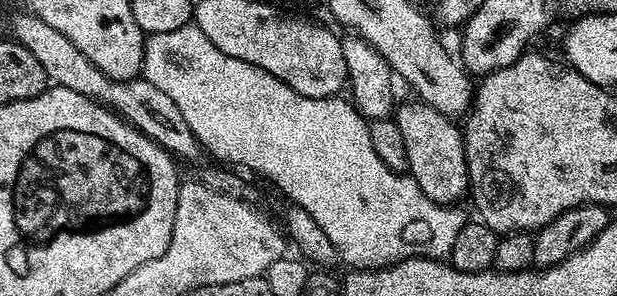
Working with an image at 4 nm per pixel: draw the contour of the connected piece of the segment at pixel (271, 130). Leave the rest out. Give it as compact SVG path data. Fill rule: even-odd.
M197 25L149 36L142 75L176 101L199 146L210 150L218 158L215 160L238 169L247 167L271 179L291 199L291 204L300 205L310 213L337 249L341 262L346 262L350 269L373 272L380 267L391 267L402 259L445 260L460 229L468 222L468 215L461 211L461 206L433 203L409 174L393 171L380 161L379 154L372 149L370 124L349 98L304 97L284 85L284 81L272 77L272 73L248 61L240 61L240 57L220 53Z

